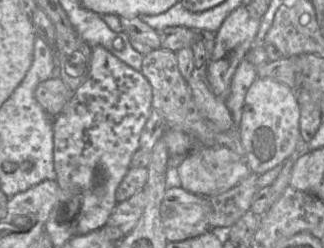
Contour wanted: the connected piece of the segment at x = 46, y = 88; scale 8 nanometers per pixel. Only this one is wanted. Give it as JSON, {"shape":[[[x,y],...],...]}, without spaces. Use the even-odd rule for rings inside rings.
{"shape":[[[58,76],[41,82],[35,90],[35,98],[45,112],[56,117],[68,103],[73,91]]]}

